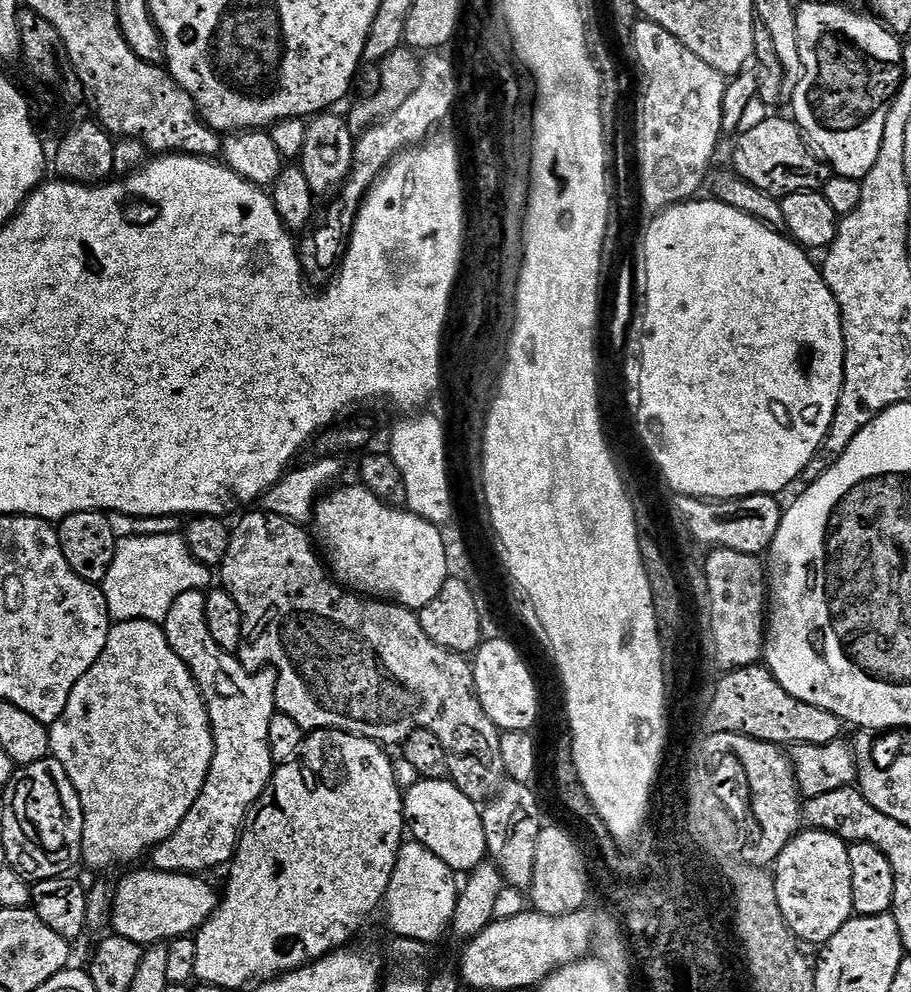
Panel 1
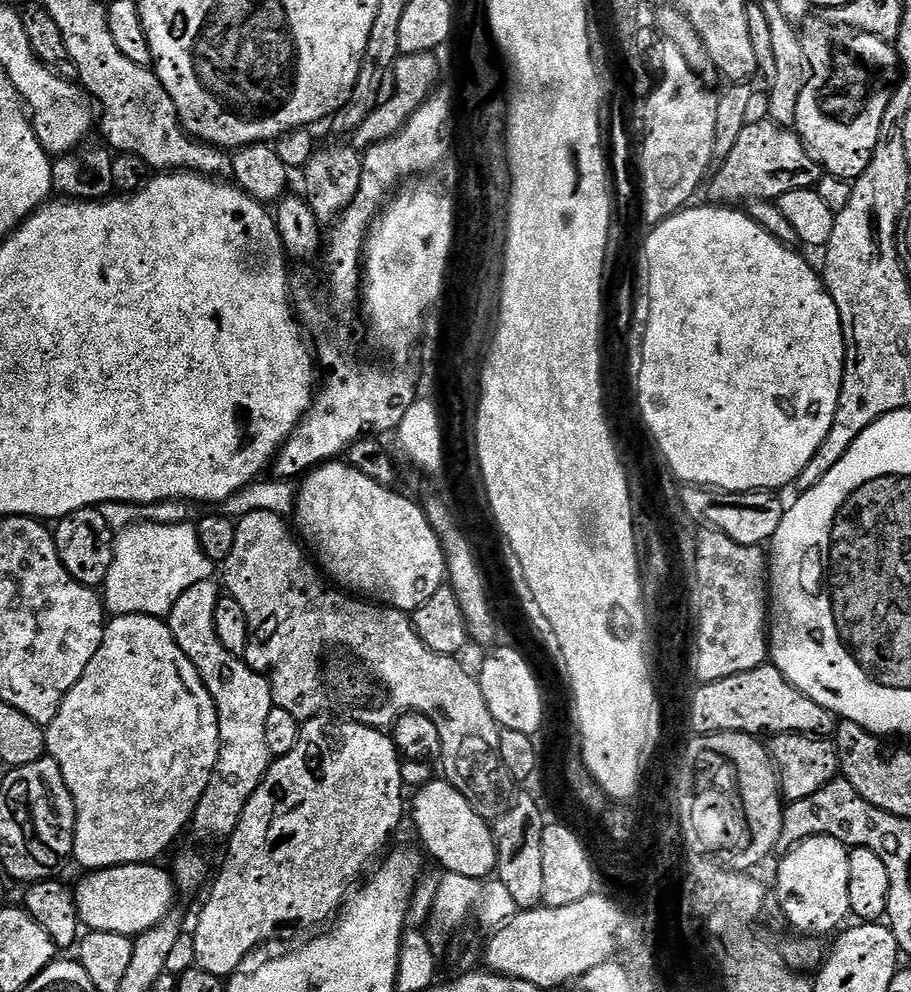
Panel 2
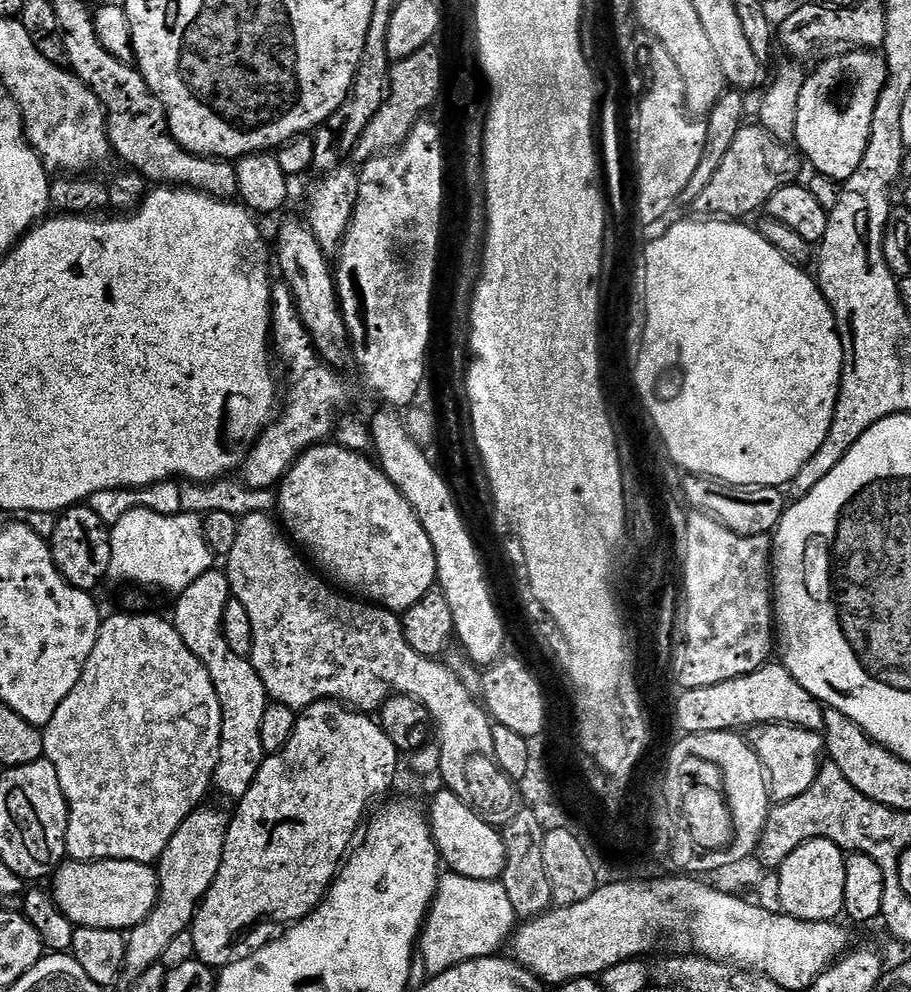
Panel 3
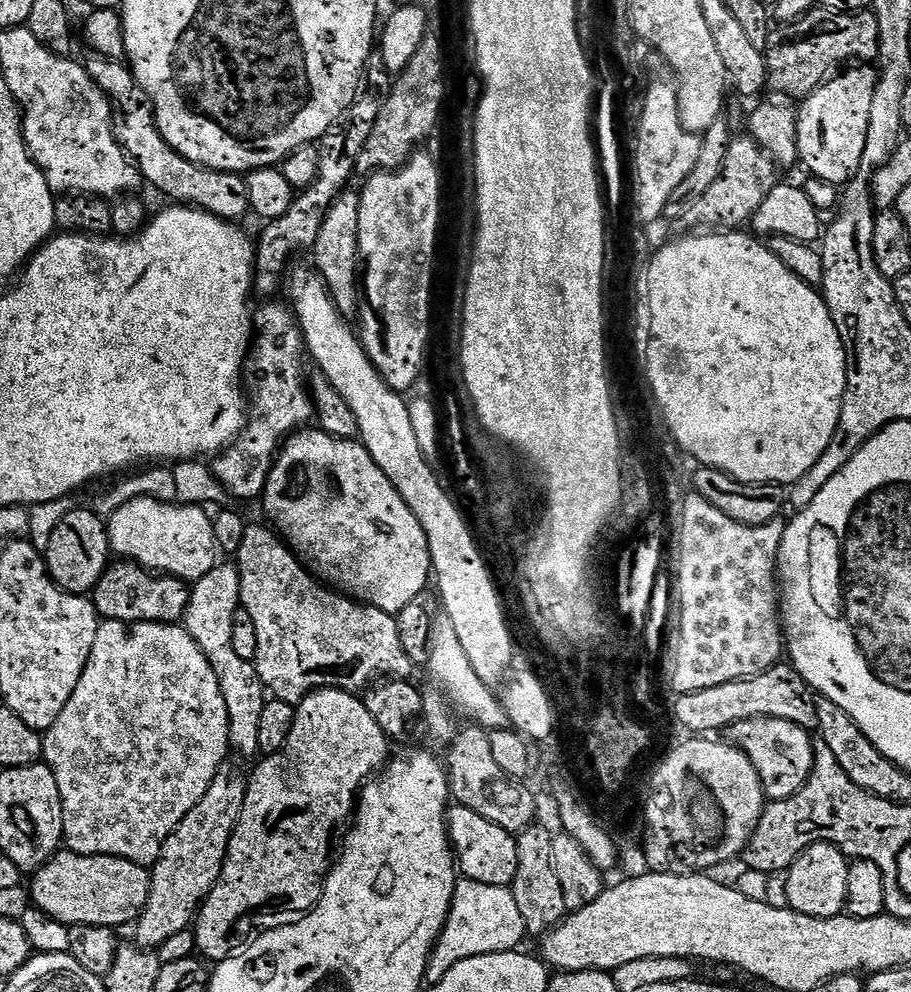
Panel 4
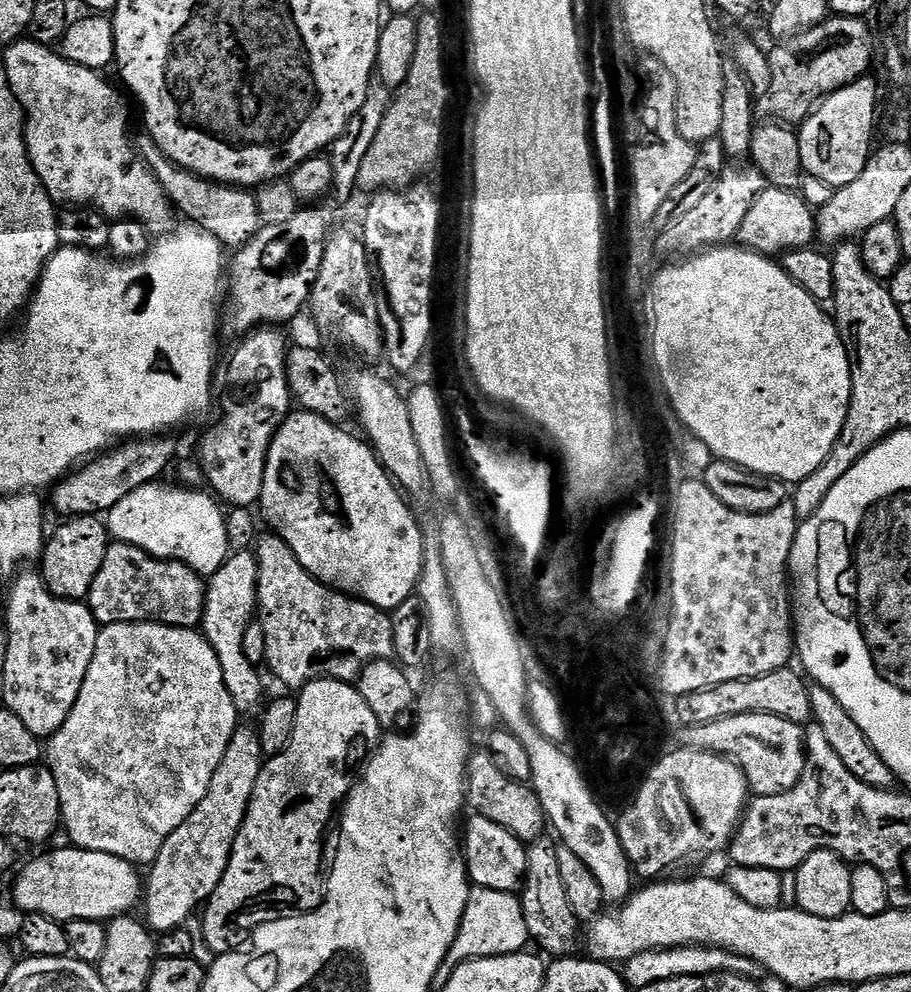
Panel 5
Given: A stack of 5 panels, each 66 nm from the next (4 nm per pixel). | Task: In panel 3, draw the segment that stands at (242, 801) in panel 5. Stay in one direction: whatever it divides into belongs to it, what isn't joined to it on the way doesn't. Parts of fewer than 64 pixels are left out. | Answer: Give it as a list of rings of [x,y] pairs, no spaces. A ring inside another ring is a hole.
[[[207,806],[197,808],[189,814],[186,822],[182,822],[158,861],[160,897],[156,899],[154,910],[143,924],[127,933],[128,950],[124,966],[129,973],[139,974],[161,963],[174,938],[191,929],[201,900],[210,890],[214,878],[218,878],[218,870],[224,861],[229,823],[229,813]]]

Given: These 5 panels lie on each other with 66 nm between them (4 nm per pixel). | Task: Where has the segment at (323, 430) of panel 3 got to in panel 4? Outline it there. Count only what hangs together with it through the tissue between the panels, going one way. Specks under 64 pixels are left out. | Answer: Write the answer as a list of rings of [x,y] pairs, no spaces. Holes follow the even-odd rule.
[[[287,303],[284,304],[268,304],[261,312],[259,309],[258,315],[255,317],[254,328],[259,333],[258,340],[264,344],[272,344],[272,348],[262,349],[261,360],[256,364],[261,380],[260,385],[256,388],[256,393],[253,396],[251,393],[250,396],[250,408],[254,415],[244,425],[240,437],[230,447],[225,448],[210,464],[212,475],[224,487],[225,493],[229,497],[237,496],[240,500],[252,500],[255,496],[256,499],[263,497],[264,487],[270,478],[270,470],[282,447],[282,442],[287,440],[293,432],[303,429],[311,421],[308,419],[314,416],[313,399],[310,395],[309,385],[306,383],[306,372],[304,374],[304,360],[306,364],[304,335],[293,309]]]

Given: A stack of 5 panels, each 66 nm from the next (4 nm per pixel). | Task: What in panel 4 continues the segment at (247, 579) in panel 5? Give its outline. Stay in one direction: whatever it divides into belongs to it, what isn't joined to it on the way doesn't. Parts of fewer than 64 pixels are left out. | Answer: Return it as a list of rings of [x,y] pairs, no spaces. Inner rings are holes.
[[[217,563],[200,580],[191,585],[188,612],[182,619],[182,626],[198,642],[198,646],[210,662],[214,674],[220,680],[222,698],[226,698],[228,711],[228,742],[244,756],[257,755],[258,726],[261,725],[266,689],[251,660],[238,658],[234,654],[234,622],[240,603],[240,570],[235,563]]]

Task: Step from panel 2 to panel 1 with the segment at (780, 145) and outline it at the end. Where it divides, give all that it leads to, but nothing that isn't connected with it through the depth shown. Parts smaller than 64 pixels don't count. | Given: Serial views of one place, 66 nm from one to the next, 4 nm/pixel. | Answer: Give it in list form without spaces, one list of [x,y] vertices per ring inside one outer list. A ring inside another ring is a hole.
[[[770,114],[759,126],[754,126],[754,130],[740,132],[731,167],[746,182],[777,198],[799,192],[819,192],[830,177],[829,165],[810,147],[795,119],[785,116]]]

